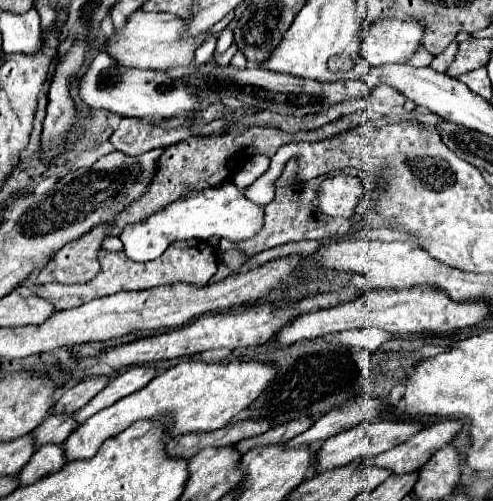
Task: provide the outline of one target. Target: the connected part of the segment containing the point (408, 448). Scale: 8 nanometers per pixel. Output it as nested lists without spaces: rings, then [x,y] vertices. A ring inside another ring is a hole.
[[[443,419],[443,421],[431,423],[425,429],[421,429],[417,435],[407,439],[405,443],[377,455],[373,463],[379,467],[389,467],[397,475],[417,471],[443,445],[451,443],[451,439],[461,431],[461,427],[463,427],[463,421],[459,419]]]

